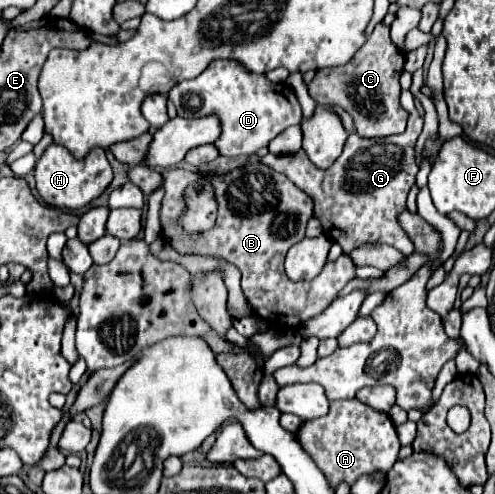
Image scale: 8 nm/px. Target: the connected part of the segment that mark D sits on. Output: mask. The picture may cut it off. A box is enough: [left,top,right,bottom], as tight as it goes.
[169,59,303,157]

